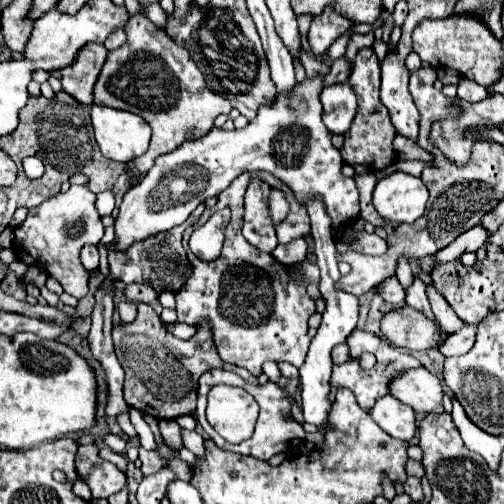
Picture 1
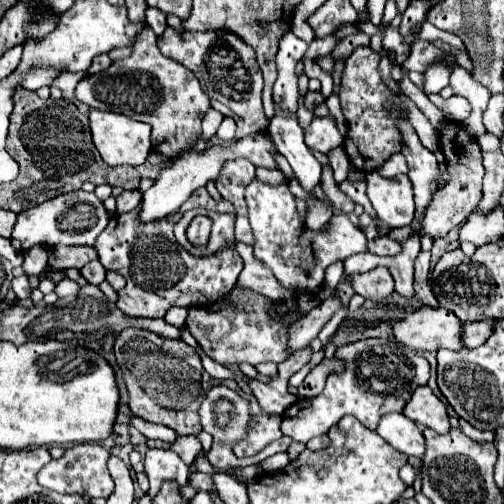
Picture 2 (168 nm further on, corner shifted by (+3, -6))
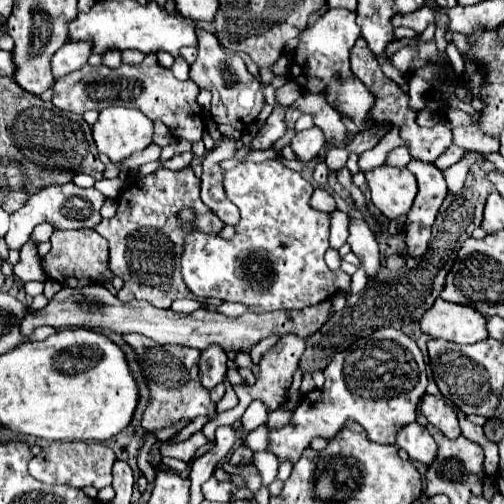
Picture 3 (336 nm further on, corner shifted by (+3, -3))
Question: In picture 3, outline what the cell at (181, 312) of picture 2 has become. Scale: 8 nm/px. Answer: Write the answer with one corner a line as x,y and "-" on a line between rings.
181,299
181,301
173,301
171,309
179,311
179,313
189,313
189,311
197,311
197,307
207,307
211,311
217,311
215,305
207,305
207,303
199,303
199,301
189,301
189,299

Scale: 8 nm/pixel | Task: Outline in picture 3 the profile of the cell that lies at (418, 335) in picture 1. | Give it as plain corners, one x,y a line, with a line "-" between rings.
437,299
433,307
421,317
419,327
433,339
445,339
463,345
477,343
487,337
485,321
487,317
483,317
473,307

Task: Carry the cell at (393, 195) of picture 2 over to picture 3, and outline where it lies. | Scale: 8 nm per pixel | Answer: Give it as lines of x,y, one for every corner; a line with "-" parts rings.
383,165
367,171
365,177
371,191
371,201
387,219
397,219
411,211
417,195
417,181
411,171

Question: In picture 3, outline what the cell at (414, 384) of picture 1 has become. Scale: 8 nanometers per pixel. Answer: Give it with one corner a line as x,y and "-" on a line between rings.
425,395
419,403
421,415
427,419
427,423
435,425
443,435
449,439
457,439
461,435
457,415
443,399
437,399
435,395

